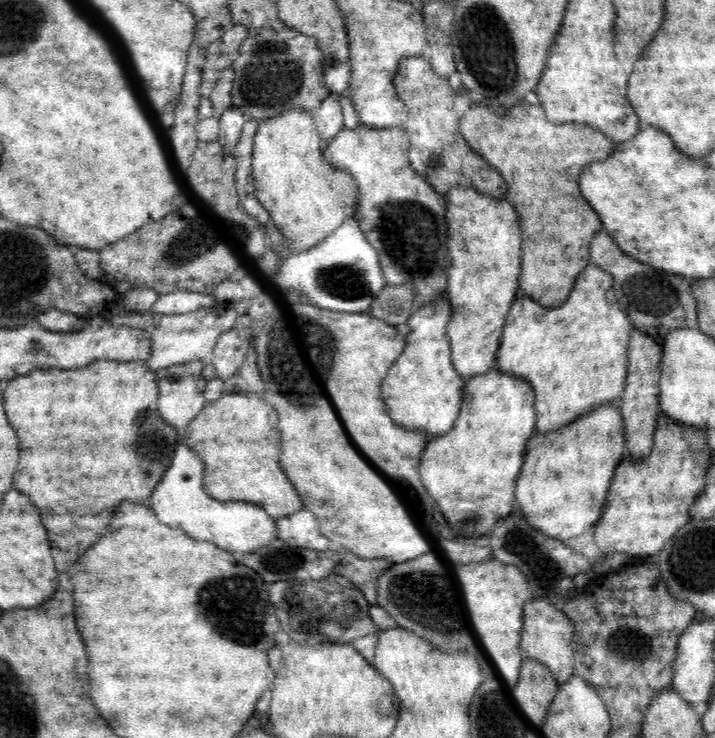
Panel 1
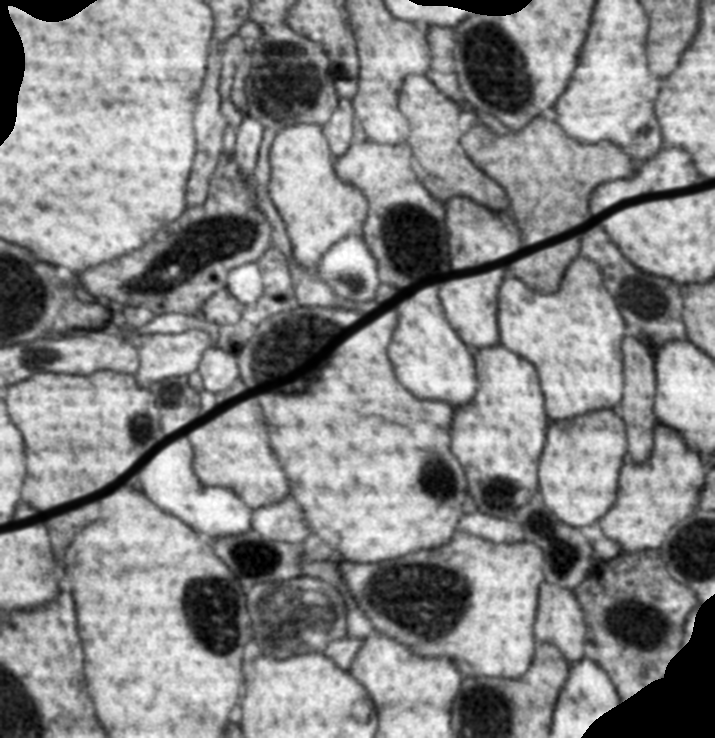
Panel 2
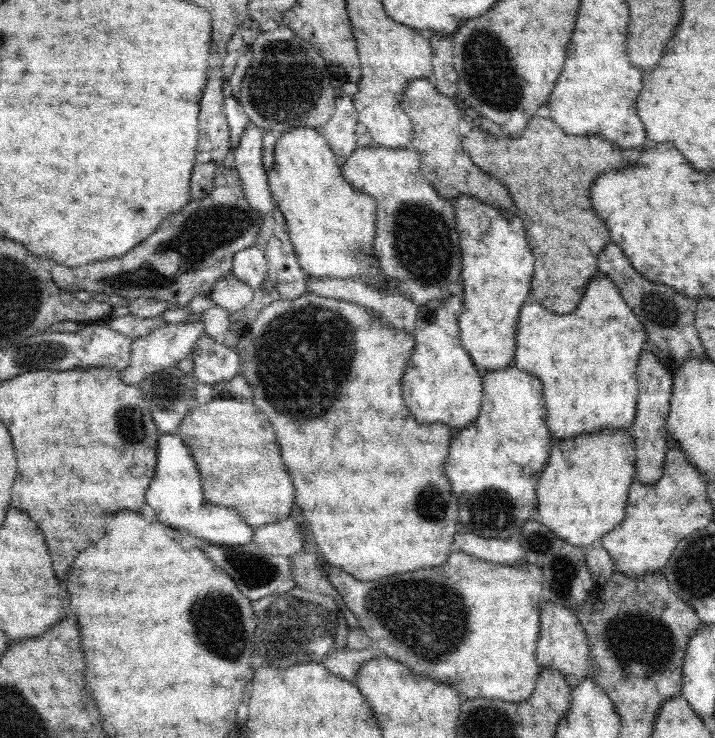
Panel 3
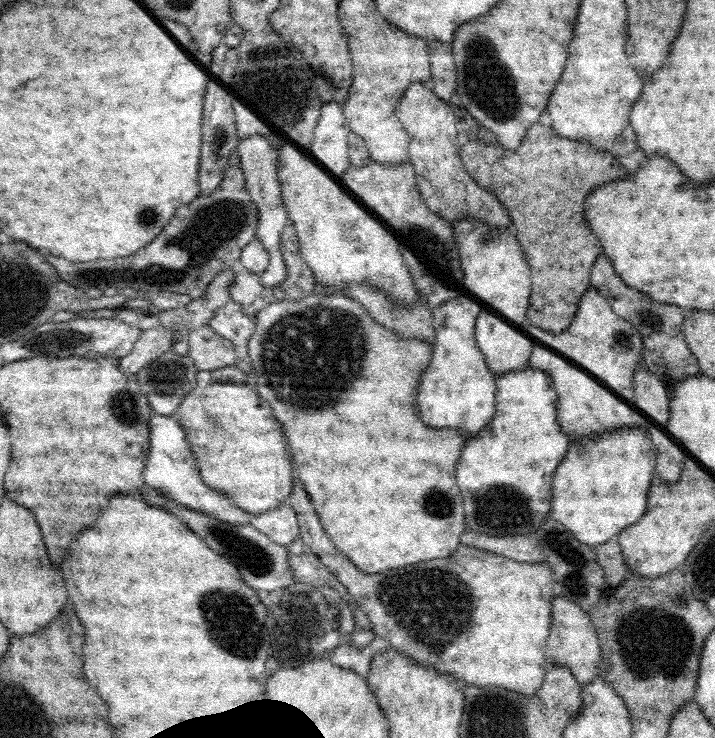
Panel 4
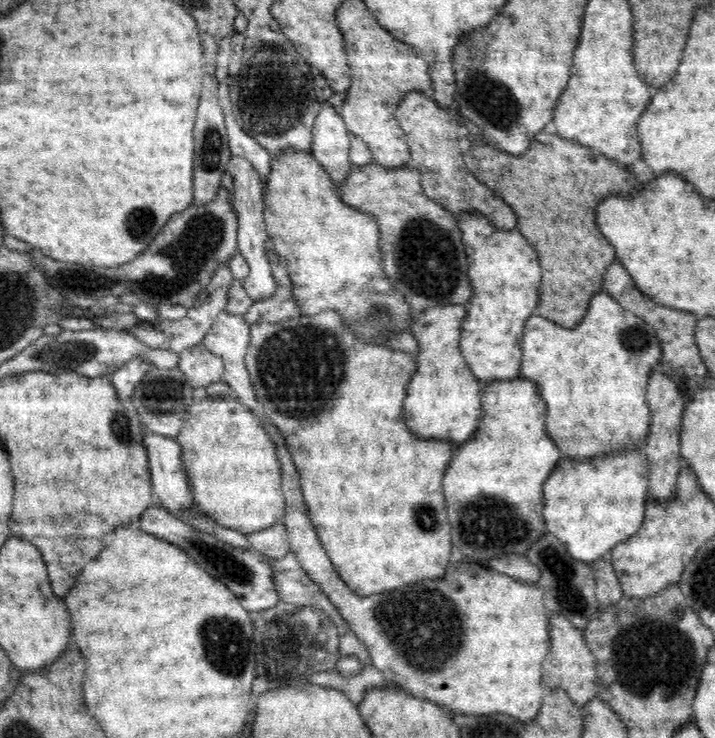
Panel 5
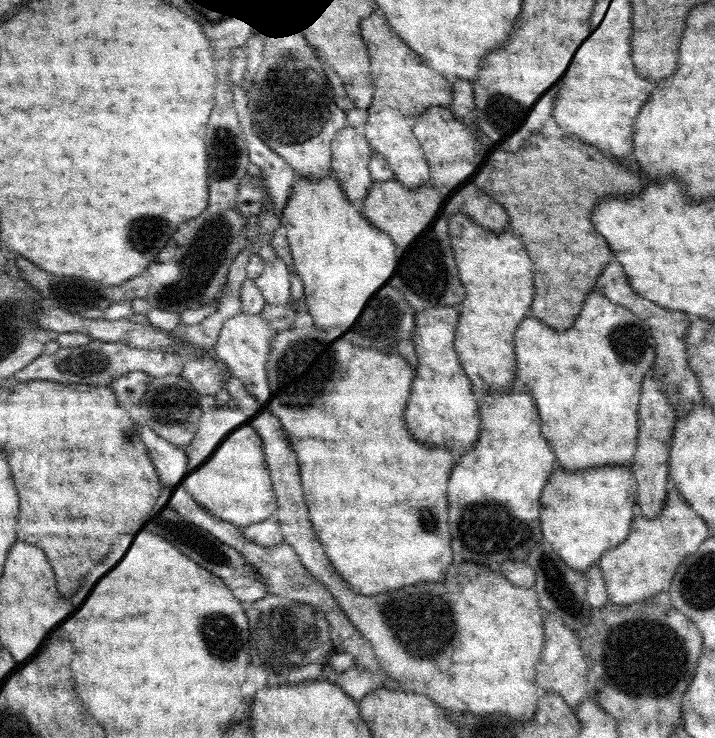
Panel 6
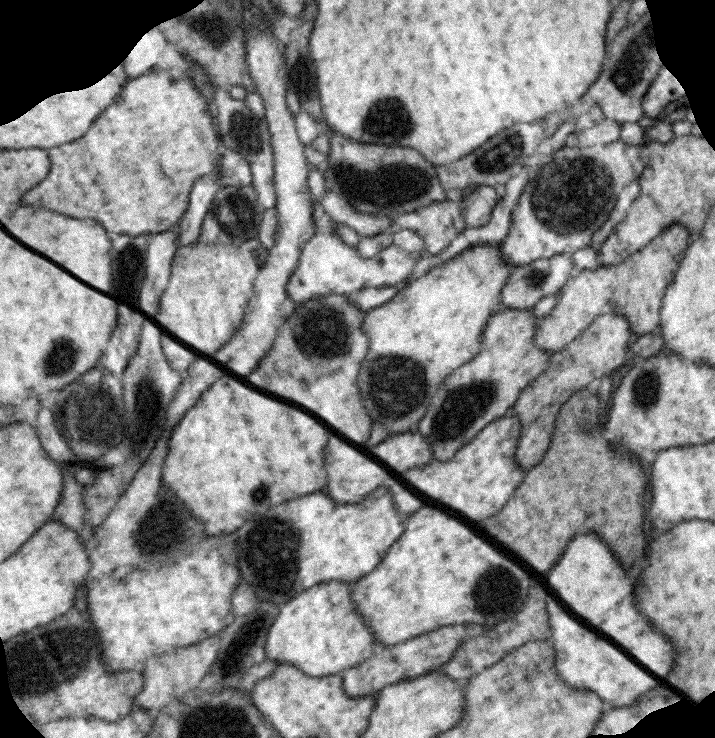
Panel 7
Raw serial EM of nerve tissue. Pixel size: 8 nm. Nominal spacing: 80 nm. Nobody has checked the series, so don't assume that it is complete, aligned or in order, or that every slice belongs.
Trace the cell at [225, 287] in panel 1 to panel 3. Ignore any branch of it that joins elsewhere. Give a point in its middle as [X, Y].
[229, 293]

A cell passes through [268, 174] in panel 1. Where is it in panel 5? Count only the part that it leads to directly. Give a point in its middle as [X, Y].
[329, 249]

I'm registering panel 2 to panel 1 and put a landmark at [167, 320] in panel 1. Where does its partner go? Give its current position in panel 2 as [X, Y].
[156, 336]

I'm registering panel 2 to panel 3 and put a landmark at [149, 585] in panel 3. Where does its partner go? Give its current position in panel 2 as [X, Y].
[144, 571]

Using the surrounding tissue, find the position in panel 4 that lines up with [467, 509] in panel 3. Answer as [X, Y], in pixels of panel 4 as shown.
[475, 502]

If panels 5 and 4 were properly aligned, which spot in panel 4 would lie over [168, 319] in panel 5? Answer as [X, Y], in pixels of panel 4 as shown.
[177, 309]

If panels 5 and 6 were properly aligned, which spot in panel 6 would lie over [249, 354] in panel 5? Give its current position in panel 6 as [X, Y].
[261, 359]

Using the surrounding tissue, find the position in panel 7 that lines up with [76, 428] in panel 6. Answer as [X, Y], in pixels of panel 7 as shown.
[178, 148]

